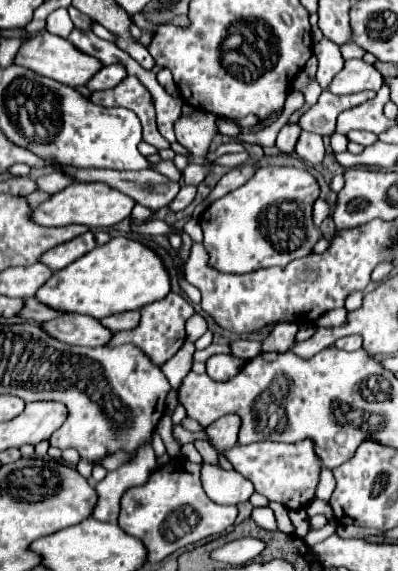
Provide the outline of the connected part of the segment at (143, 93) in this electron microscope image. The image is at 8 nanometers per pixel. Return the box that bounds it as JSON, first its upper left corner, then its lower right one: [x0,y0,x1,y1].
[90,75,170,149]

